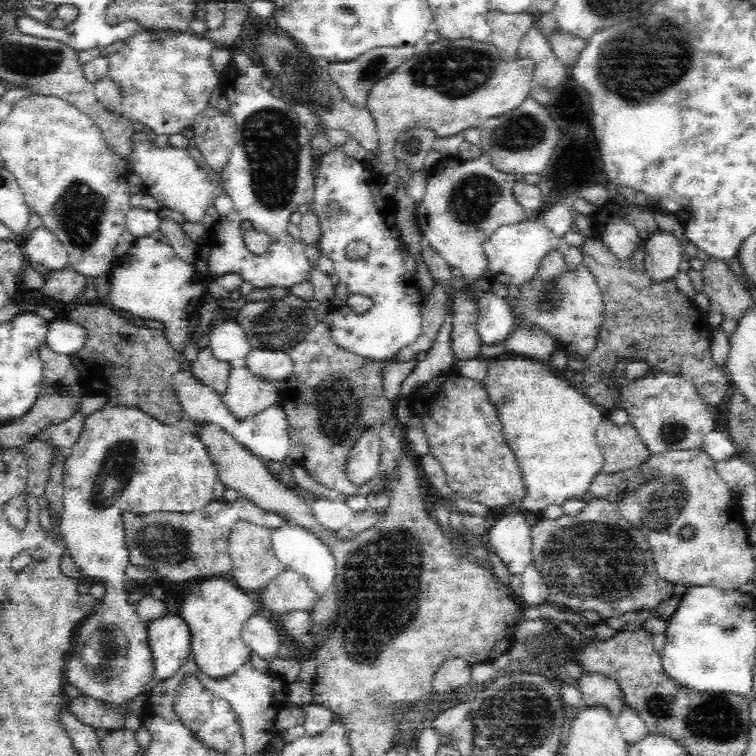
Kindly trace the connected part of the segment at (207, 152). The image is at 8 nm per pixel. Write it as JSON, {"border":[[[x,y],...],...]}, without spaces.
{"border":[[[212,106],[196,116],[192,144],[202,152],[206,164],[218,176],[226,168],[236,146],[236,120],[230,112],[222,114]]]}

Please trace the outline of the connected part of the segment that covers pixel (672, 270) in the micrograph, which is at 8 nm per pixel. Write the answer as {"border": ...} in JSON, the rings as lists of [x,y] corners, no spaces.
{"border":[[[658,228],[658,232],[646,240],[644,244],[644,266],[648,276],[654,282],[664,282],[664,280],[674,280],[676,274],[680,272],[680,262],[684,262],[688,256],[684,254],[684,248],[680,242],[670,234]]]}

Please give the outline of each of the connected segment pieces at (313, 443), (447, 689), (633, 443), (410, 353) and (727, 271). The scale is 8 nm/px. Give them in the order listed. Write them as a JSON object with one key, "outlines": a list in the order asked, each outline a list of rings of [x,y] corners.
{"outlines":[[[[318,322],[304,340],[300,340],[290,352],[290,358],[294,362],[294,372],[286,380],[286,390],[278,394],[280,406],[284,408],[288,416],[288,426],[290,426],[290,438],[292,438],[292,450],[290,450],[290,460],[304,468],[318,484],[326,486],[328,490],[336,490],[338,494],[354,496],[358,494],[358,488],[348,482],[346,476],[346,466],[348,466],[348,456],[356,442],[362,438],[366,428],[374,428],[386,424],[386,422],[396,422],[392,418],[392,404],[384,396],[384,386],[382,386],[382,374],[384,368],[390,360],[368,360],[358,354],[352,354],[348,350],[342,350],[336,346],[332,338],[332,330],[326,322]]],[[[450,658],[444,662],[432,682],[432,694],[448,696],[458,688],[470,686],[472,682],[472,666],[464,658]]],[[[604,420],[596,432],[596,440],[600,452],[604,454],[602,472],[606,476],[618,474],[622,470],[632,470],[650,458],[650,452],[638,436],[638,430],[630,422],[616,426],[610,420]]],[[[434,284],[434,290],[428,296],[422,296],[422,334],[418,336],[418,340],[406,348],[402,348],[396,354],[396,362],[408,362],[408,360],[416,360],[418,352],[428,352],[438,334],[440,328],[448,316],[448,304],[452,300],[448,298],[448,292],[442,284]]],[[[710,258],[704,262],[702,278],[706,296],[710,298],[712,306],[724,314],[724,318],[740,322],[740,318],[754,308],[754,300],[734,264]]]]}

